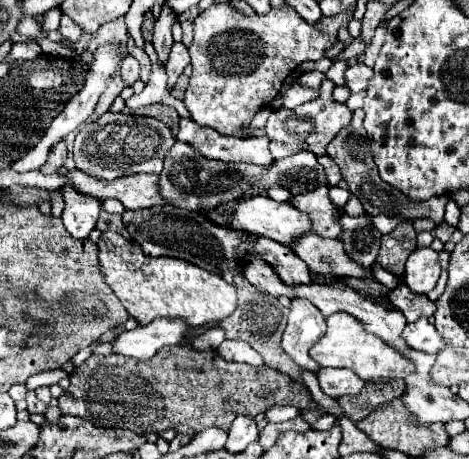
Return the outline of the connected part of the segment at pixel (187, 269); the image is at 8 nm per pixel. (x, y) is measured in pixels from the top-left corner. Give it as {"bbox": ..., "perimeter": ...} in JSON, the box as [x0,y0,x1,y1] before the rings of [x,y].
{"bbox":[97,232,235,326],"perimeter":[[[103,232],[97,248],[105,282],[139,324],[149,324],[155,318],[167,316],[181,318],[187,326],[205,326],[221,322],[235,310],[235,286],[227,284],[221,276],[213,276],[185,260],[145,256],[137,242],[125,240],[117,232]]]}

